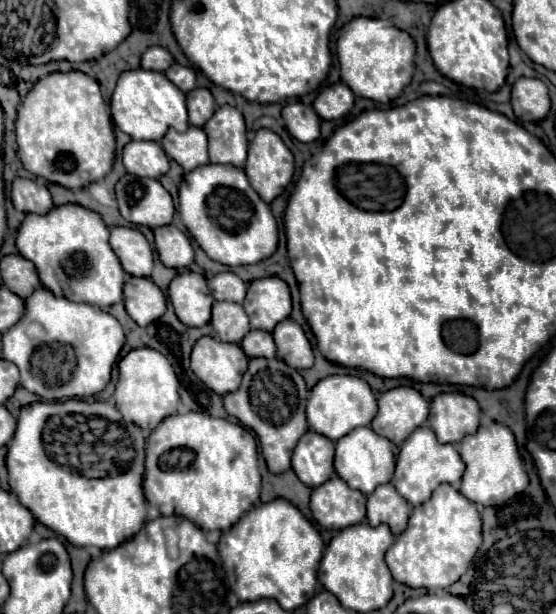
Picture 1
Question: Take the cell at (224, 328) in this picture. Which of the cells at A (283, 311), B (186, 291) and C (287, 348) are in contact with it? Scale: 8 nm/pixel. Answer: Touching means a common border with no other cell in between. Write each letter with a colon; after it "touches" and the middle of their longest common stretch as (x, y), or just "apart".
A: touches (246, 315)
B: touches (211, 311)
C: apart

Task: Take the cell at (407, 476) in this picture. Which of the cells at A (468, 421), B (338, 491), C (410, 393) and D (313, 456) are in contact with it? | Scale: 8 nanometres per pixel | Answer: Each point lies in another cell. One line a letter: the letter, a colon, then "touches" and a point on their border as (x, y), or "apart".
A: touches (436, 436)
B: apart
C: touches (411, 434)
D: apart

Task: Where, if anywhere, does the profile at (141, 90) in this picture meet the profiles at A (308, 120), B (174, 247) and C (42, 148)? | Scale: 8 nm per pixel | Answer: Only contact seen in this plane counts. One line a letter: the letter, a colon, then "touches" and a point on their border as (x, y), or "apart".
A: apart
B: apart
C: touches (111, 115)

